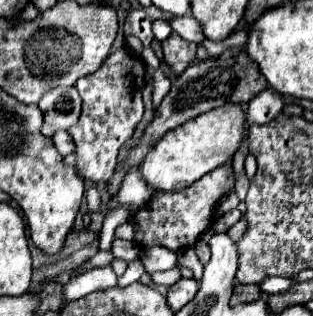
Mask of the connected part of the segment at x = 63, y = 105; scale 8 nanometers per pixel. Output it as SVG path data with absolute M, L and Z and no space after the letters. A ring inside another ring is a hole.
M56 87L40 99L38 107L44 113L44 135L52 137L58 129L68 129L78 123L82 99L76 87Z

